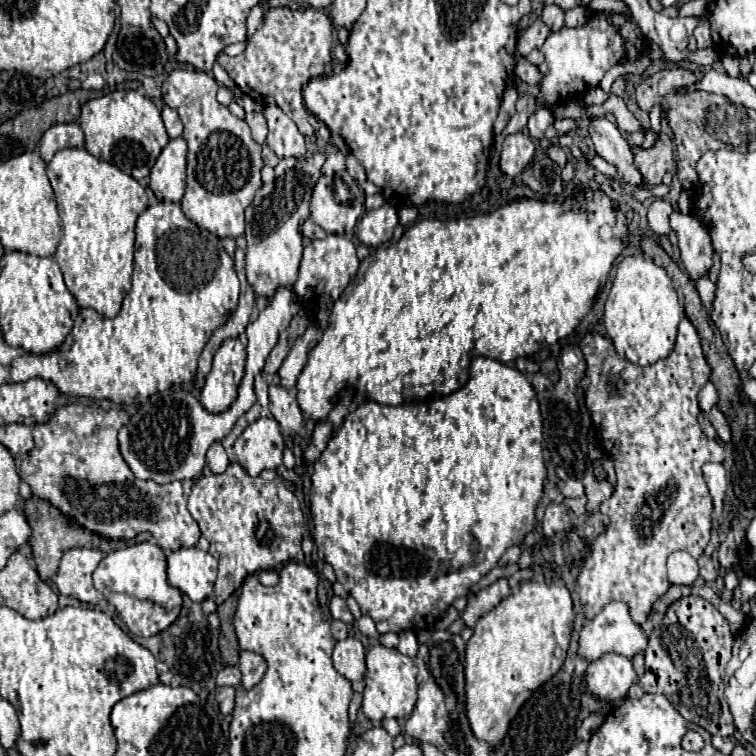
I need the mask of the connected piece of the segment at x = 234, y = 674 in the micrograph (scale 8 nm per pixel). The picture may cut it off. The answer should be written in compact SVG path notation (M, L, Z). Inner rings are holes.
M224 667L224 669L218 673L216 683L218 683L218 685L240 687L240 669L238 669L238 667Z

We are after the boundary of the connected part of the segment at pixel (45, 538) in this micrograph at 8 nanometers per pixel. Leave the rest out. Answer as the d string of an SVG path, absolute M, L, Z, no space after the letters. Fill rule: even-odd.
M36 497L30 499L30 501L26 501L24 513L26 513L26 519L28 519L30 527L32 527L30 543L32 543L32 555L34 555L34 561L36 561L36 569L38 569L42 579L48 579L58 571L60 557L62 557L62 553L66 549L72 549L72 547L96 547L98 549L102 545L102 541L96 535L92 535L90 531L82 529L82 527L70 525L62 517L62 513L58 509L50 507L48 503L46 503L46 509L44 509L44 503L46 501L36 501Z

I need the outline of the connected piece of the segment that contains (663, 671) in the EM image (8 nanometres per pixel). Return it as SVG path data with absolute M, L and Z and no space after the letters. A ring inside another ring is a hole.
M696 595L682 597L674 605L668 607L662 625L650 633L648 647L644 651L646 673L642 675L638 683L646 693L660 693L668 697L668 701L676 705L676 711L686 721L692 721L704 727L710 735L730 737L734 733L734 721L732 721L728 703L724 699L724 687L726 687L724 677L726 677L726 665L732 657L732 643L734 643L734 635L730 633L728 621L724 619L724 615L720 615L718 609L714 609L710 601L696 597Z

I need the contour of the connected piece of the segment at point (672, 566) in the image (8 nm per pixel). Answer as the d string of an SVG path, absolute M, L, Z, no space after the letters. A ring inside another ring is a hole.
M676 551L668 557L668 581L674 585L692 585L698 579L698 563L686 551Z

